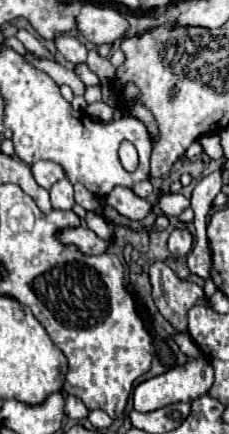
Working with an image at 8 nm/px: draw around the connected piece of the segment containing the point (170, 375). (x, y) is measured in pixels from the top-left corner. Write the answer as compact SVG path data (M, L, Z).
M189 358L183 366L177 366L165 374L153 376L149 380L143 380L133 390L133 408L139 412L151 412L157 408L163 408L167 404L175 402L193 402L195 398L209 392L213 384L213 366L207 362L207 358Z

